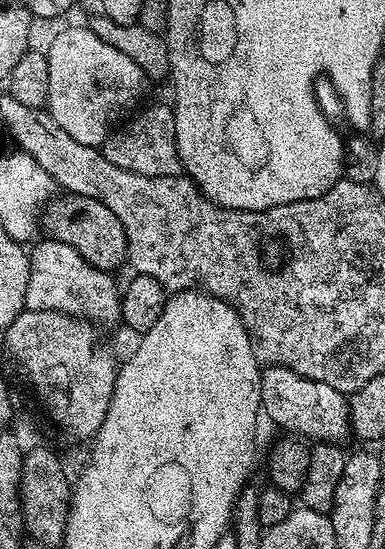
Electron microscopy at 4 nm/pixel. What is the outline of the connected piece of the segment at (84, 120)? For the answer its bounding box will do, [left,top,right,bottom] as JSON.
[45,26,148,146]

